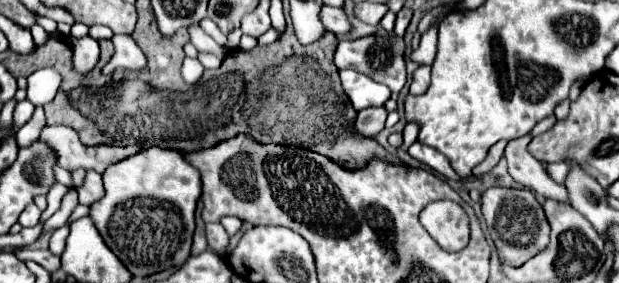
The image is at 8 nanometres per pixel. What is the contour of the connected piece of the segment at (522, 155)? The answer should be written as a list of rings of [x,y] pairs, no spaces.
[[[522,136],[522,138],[508,142],[504,156],[508,160],[510,176],[540,196],[558,200],[562,204],[570,204],[566,186],[554,182],[548,176],[548,172],[544,170],[544,166],[532,154],[528,154],[528,150],[526,150],[528,142],[530,142],[530,136]]]

